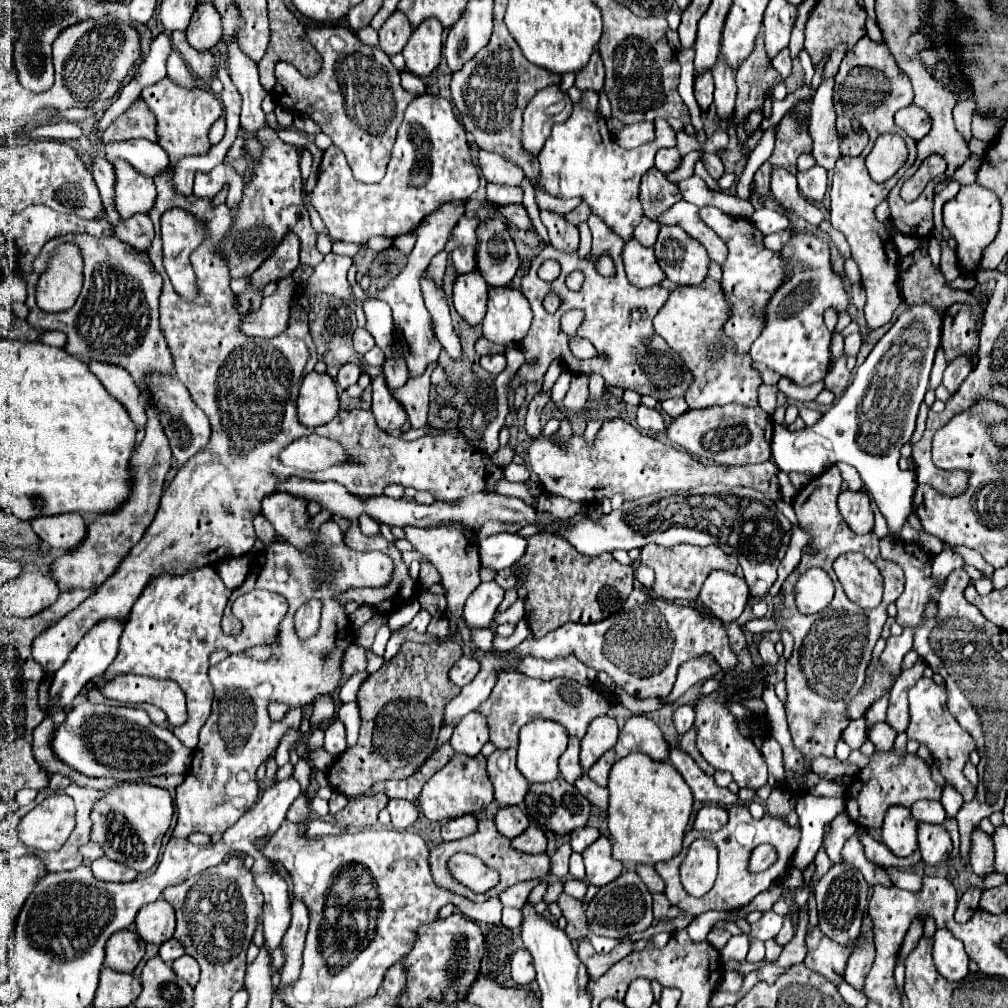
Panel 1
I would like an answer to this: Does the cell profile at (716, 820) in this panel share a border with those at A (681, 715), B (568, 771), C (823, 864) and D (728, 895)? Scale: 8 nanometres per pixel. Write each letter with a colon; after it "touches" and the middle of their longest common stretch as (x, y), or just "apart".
A: apart
B: apart
C: apart
D: touches (718, 828)

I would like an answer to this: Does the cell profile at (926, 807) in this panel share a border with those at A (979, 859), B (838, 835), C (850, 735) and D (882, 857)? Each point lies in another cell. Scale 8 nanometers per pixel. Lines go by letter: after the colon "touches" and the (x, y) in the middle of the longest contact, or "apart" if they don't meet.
A: apart
B: apart
C: apart
D: apart

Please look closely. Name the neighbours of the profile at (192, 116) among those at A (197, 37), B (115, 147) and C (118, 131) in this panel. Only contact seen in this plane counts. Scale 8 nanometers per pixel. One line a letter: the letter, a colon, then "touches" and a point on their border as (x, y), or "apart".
A: apart
B: touches (166, 153)
C: touches (153, 114)

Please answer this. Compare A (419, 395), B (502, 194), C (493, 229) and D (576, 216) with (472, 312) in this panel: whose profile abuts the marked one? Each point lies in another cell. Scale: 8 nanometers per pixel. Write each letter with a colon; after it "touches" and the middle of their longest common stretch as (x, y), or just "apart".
A: apart
B: apart
C: touches (483, 278)
D: apart

